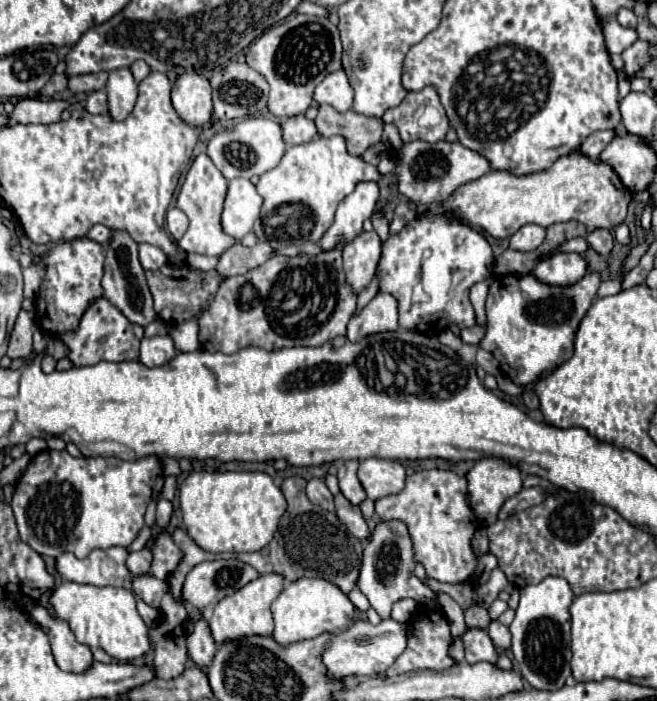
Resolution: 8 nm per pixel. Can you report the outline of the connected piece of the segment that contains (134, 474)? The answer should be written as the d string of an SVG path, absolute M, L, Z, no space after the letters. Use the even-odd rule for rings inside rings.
M44 450L18 478L10 506L20 538L32 550L50 558L64 552L86 558L94 548L130 546L146 526L146 508L158 498L162 486L164 470L158 456L112 466L104 458L74 458L66 450Z

